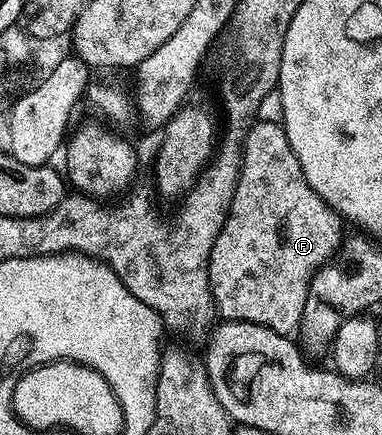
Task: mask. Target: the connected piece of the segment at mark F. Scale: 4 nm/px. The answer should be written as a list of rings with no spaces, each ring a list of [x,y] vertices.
[[[254,121],[245,137],[241,171],[229,214],[209,257],[209,283],[218,315],[227,322],[254,322],[271,328],[276,334],[292,335],[300,327],[311,280],[336,258],[343,245],[341,226],[341,215],[321,199],[311,184],[307,184],[307,176],[303,176],[303,168],[291,148],[291,140],[287,140],[284,125]]]

